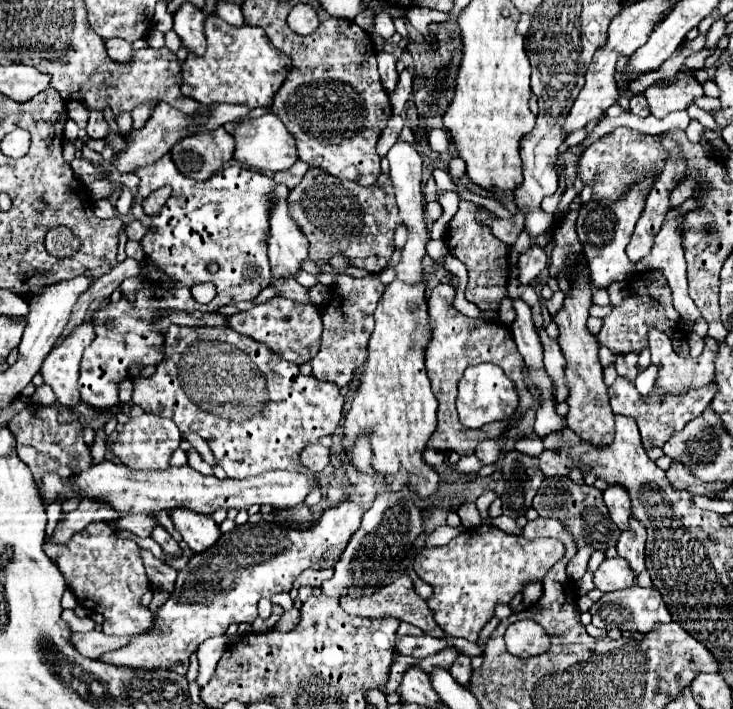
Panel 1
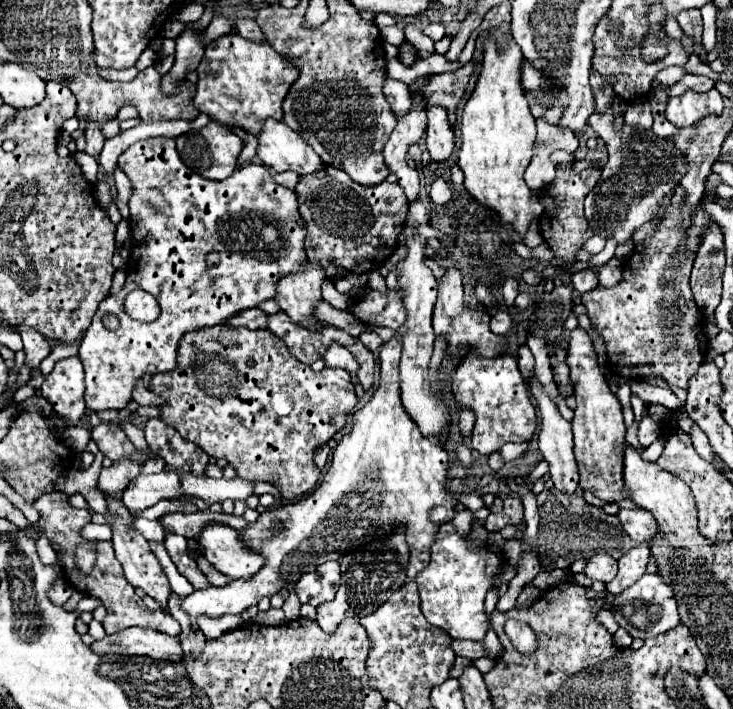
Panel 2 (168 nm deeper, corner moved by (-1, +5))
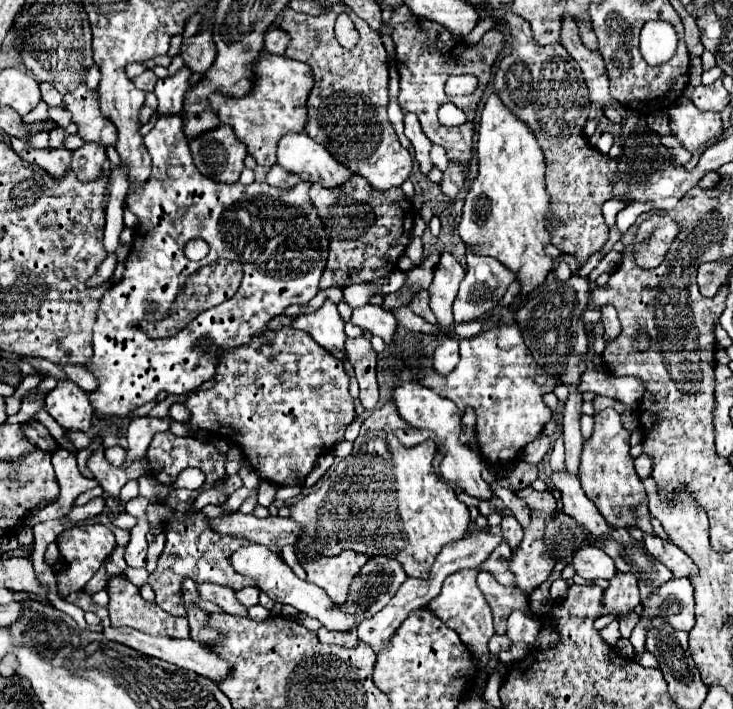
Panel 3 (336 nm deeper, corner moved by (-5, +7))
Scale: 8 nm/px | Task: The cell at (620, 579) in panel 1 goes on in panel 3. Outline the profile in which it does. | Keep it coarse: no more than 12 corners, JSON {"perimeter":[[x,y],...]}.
{"perimeter":[[595,546],[579,548],[573,566],[583,578],[611,580],[613,558]]}

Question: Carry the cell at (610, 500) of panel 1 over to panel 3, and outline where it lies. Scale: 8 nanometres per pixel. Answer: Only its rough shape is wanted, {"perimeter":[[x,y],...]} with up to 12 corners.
{"perimeter":[[647,534],[647,552],[673,576],[695,574],[697,566],[679,546]]}

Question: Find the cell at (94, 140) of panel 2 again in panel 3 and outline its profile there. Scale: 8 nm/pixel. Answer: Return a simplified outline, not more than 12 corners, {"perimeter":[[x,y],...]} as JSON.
{"perimeter":[[99,142],[73,150],[71,168],[79,180],[97,178],[107,160]]}

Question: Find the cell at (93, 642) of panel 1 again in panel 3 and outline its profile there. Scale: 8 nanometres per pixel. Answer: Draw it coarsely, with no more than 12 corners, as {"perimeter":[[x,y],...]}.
{"perimeter":[[105,628],[109,640],[209,680],[229,666],[191,638]]}

